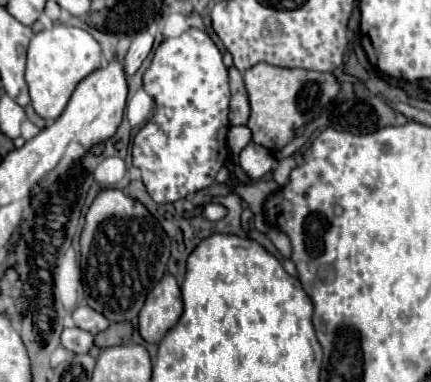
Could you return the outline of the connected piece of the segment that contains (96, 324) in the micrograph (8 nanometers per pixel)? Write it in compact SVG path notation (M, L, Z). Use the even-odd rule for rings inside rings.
M88 305L76 307L74 313L72 313L72 319L74 319L74 325L76 325L76 327L80 327L80 329L92 333L92 335L96 335L96 333L108 329L108 325L110 325L110 321L108 321L104 315L96 313L96 311L90 309Z

